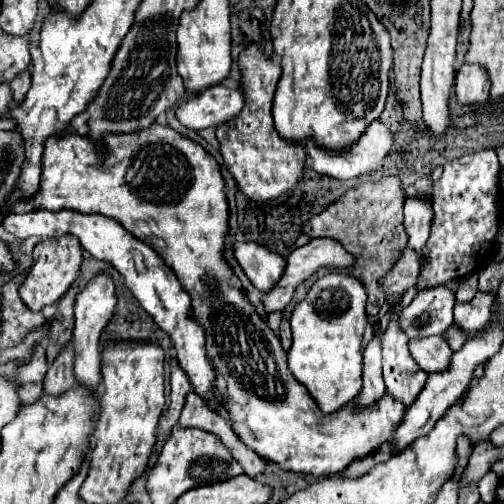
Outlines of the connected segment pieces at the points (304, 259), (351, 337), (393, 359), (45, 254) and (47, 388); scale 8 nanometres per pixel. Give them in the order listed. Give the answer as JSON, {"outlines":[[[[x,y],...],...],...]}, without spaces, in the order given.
{"outlines":[[[[314,238],[314,240],[308,242],[306,246],[296,248],[292,254],[288,254],[284,276],[280,278],[280,282],[276,284],[276,288],[272,288],[272,292],[268,292],[268,294],[262,298],[266,312],[276,312],[276,310],[282,312],[282,310],[290,304],[290,300],[292,300],[292,296],[296,294],[298,286],[300,286],[304,280],[308,280],[314,272],[318,272],[320,268],[348,268],[354,260],[356,260],[356,256],[354,256],[354,254],[348,254],[346,248],[344,248],[340,242],[332,240],[332,238]]],[[[330,272],[322,276],[308,296],[294,308],[292,348],[288,366],[292,376],[306,386],[324,414],[344,408],[360,392],[362,350],[372,340],[372,328],[366,320],[366,290],[354,276]]],[[[398,316],[390,320],[386,332],[380,336],[384,370],[382,376],[386,382],[386,392],[404,406],[410,406],[420,394],[420,388],[424,388],[424,380],[428,378],[428,374],[412,358],[408,350],[408,336],[400,332],[396,320]]],[[[65,234],[38,242],[34,246],[34,264],[32,264],[28,276],[24,278],[24,282],[20,284],[20,298],[24,300],[24,304],[30,310],[40,312],[44,306],[58,302],[62,298],[62,294],[70,288],[70,284],[76,280],[80,262],[82,262],[80,240],[74,235]]],[[[66,342],[54,364],[48,368],[44,378],[44,392],[62,394],[76,384],[74,376],[74,348],[72,342]]]]}

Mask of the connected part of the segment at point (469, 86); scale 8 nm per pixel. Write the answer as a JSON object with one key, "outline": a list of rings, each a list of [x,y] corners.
{"outline":[[[462,64],[456,74],[456,98],[460,104],[484,104],[488,98],[488,78],[478,64]]]}

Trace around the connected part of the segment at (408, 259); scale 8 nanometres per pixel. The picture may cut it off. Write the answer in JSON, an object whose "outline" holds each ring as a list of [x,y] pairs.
{"outline":[[[404,248],[404,254],[398,260],[396,268],[392,268],[392,272],[382,282],[386,296],[388,298],[390,296],[402,296],[408,288],[416,286],[420,266],[422,264],[420,264],[420,260],[416,260],[416,252],[412,252],[412,248]]]}

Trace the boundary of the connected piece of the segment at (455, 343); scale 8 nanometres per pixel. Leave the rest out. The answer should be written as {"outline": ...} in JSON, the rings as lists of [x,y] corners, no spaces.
{"outline":[[[452,324],[448,330],[446,330],[446,336],[448,336],[448,344],[452,350],[460,350],[464,346],[464,340],[470,340],[474,336],[480,336],[482,330],[478,332],[464,332],[462,328],[458,328],[456,324]]]}

